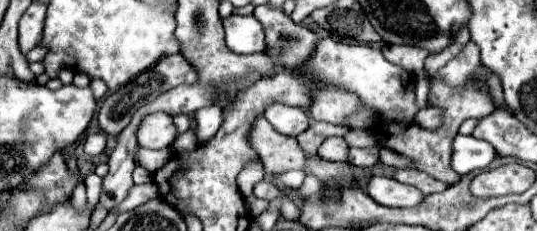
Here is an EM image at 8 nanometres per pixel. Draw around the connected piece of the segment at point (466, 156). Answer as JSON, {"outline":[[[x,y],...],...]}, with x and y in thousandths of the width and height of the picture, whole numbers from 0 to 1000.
{"outline":[[[849,584],[849,602],[845,602],[842,723],[857,758],[901,732],[924,680],[927,680],[927,662],[920,662],[920,636],[905,610],[894,610],[886,593],[868,593],[868,584]]]}

